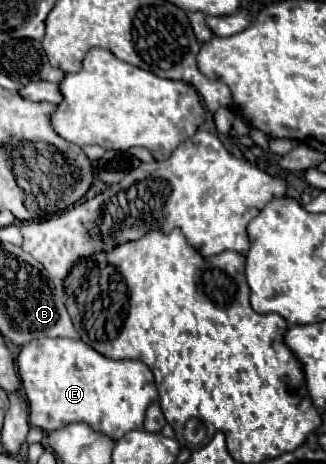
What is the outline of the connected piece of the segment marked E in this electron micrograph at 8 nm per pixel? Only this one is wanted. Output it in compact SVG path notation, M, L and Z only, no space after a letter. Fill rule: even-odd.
M37 338L21 348L17 358L21 384L29 402L29 422L45 432L55 432L67 424L85 422L97 432L103 432L115 440L131 430L143 430L143 416L149 404L157 402L159 394L155 388L153 372L141 360L111 360L95 352L81 340L73 338Z

